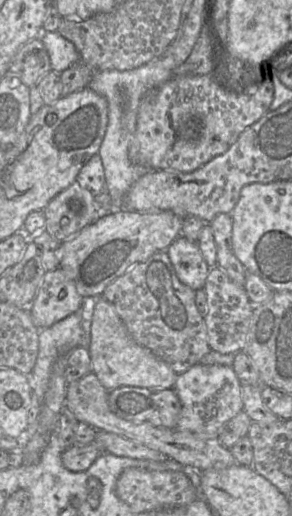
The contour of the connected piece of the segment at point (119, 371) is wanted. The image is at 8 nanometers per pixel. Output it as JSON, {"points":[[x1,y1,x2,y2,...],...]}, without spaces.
{"points":[[100,297,94,308,88,350,91,370,108,391,125,386,174,389,178,374,151,350,131,338,114,307,103,297]]}

